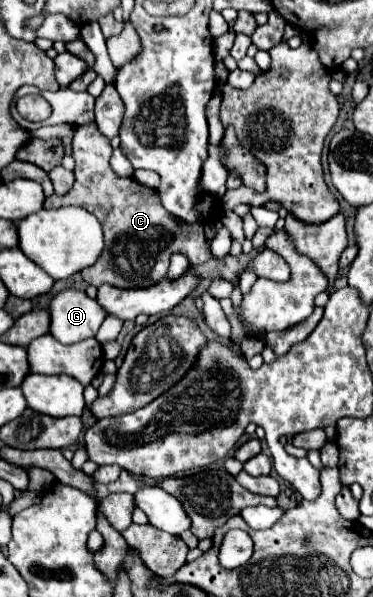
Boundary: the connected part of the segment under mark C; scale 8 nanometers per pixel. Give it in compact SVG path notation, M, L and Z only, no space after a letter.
M95 121L79 125L75 129L73 157L77 161L73 187L61 197L47 197L45 207L51 209L77 205L85 207L99 219L105 235L105 249L93 267L81 271L81 277L89 285L99 287L103 283L109 283L123 289L155 285L161 277L167 275L169 257L173 253L185 253L191 265L201 265L211 259L211 249L203 233L203 225L185 225L183 221L177 221L171 213L165 211L155 189L137 183L133 177L119 177L111 169L109 139L99 133Z

